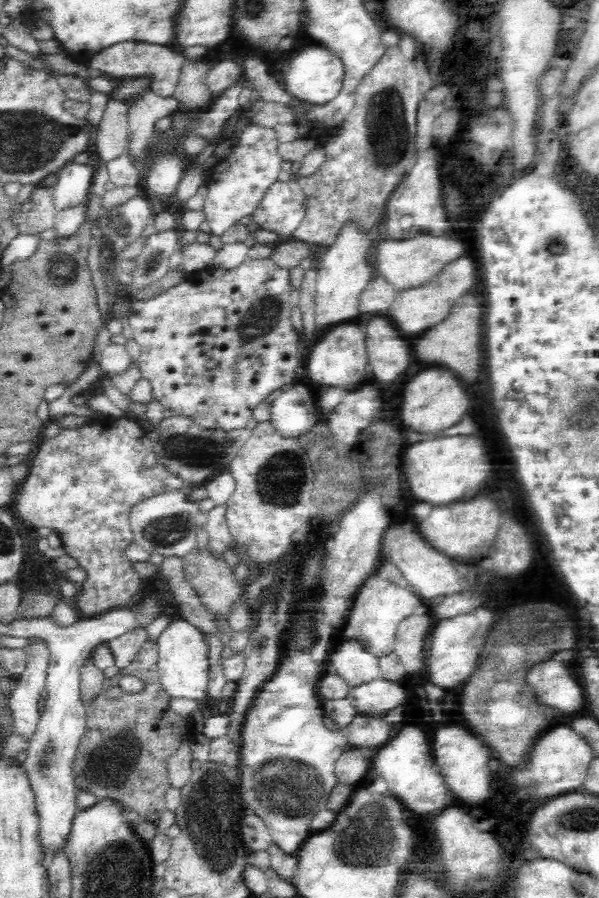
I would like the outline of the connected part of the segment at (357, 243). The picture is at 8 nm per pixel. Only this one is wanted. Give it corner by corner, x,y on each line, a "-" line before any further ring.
351,224
340,230
336,242
327,248
326,256
322,258
322,266
318,268
316,279
317,293
315,296
314,330
320,334
324,328
348,322
358,316
357,304
359,296
368,281
375,276
369,258
375,241
369,239
371,234
361,234

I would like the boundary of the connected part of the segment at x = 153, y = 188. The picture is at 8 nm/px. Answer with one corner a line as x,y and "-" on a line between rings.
162,154
154,158
146,178
146,188
143,191
150,199
157,195
173,196
182,181
183,157

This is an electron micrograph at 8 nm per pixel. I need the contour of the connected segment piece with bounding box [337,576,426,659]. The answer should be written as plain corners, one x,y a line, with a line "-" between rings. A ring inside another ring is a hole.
369,576
368,580
358,590
356,602
354,602
352,610
349,610
350,614
346,619
346,626
341,627
344,630
339,631
337,639
358,641
370,654
380,659
382,656
387,656
386,654
393,652
398,623
403,618
406,618
406,615
419,612
420,604
426,604
426,602
422,602
422,599
411,588
400,588
396,586
395,582
391,582
388,579

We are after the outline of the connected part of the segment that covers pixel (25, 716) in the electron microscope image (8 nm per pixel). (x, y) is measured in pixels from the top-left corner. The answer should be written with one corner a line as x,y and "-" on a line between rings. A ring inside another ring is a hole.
34,639
26,649
31,658
26,671
18,676
19,681
9,700
14,715
14,734
24,738
24,742
28,742
36,732
40,718
38,701
44,694
49,659
42,640

